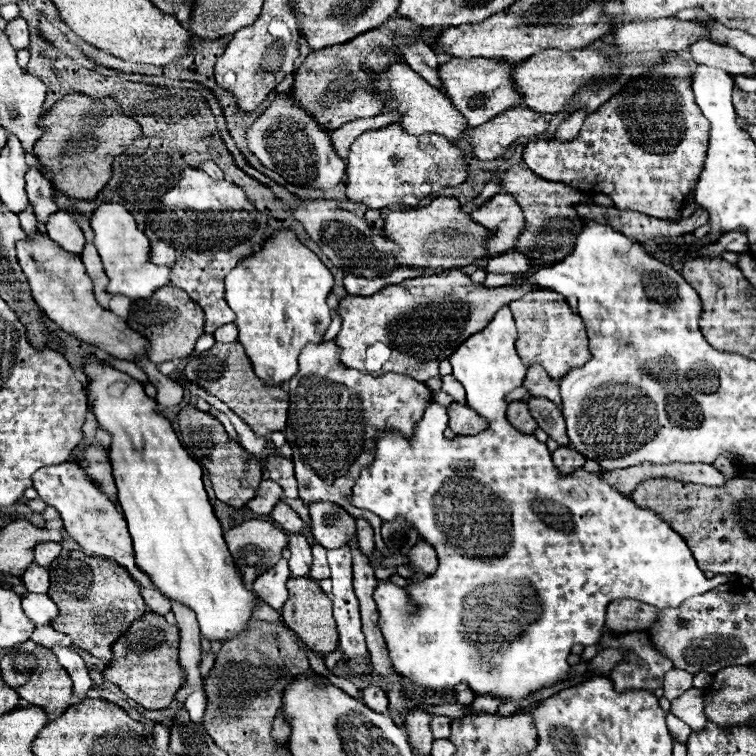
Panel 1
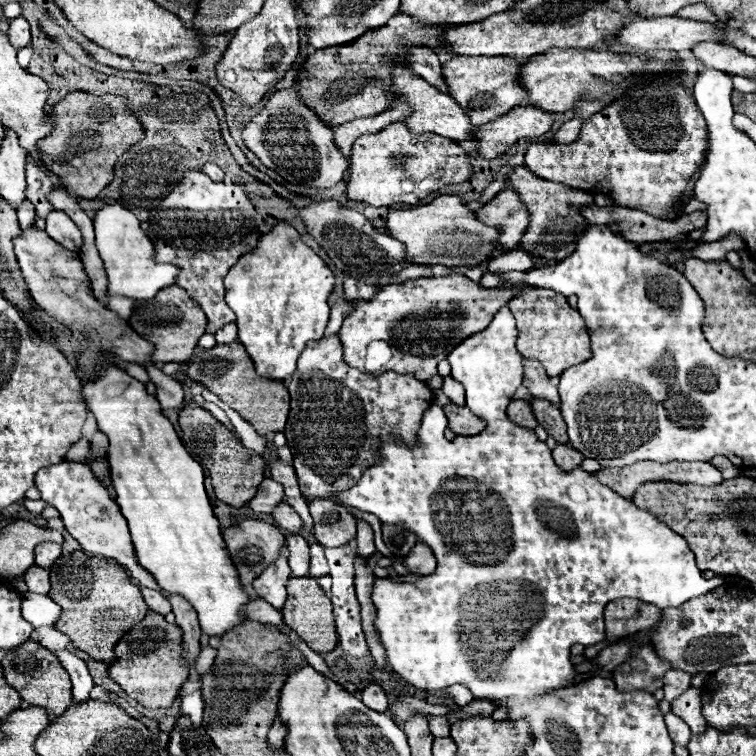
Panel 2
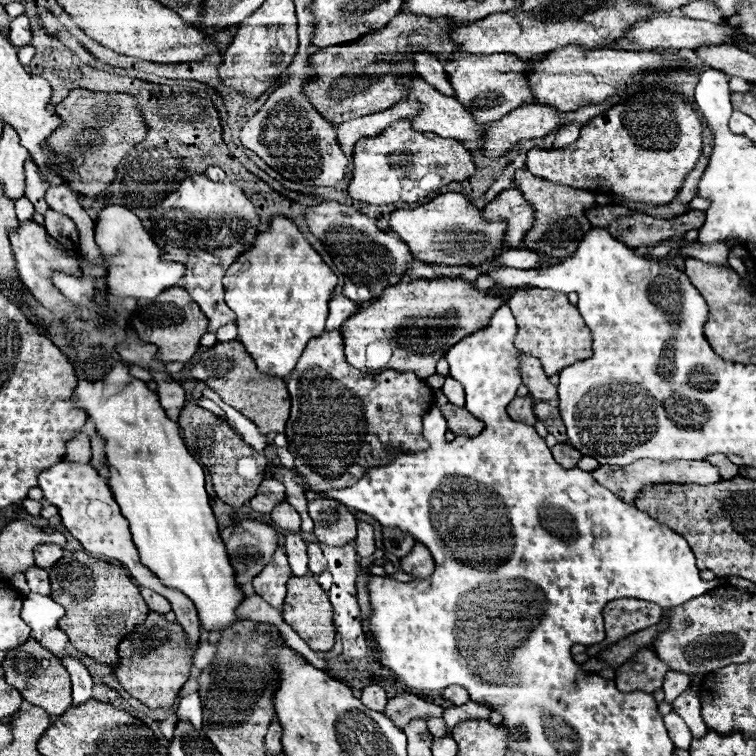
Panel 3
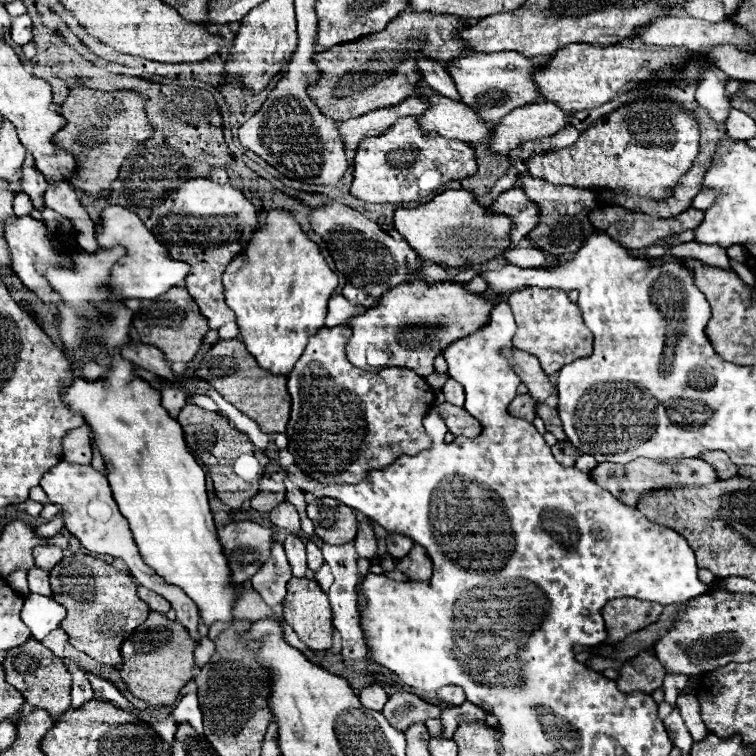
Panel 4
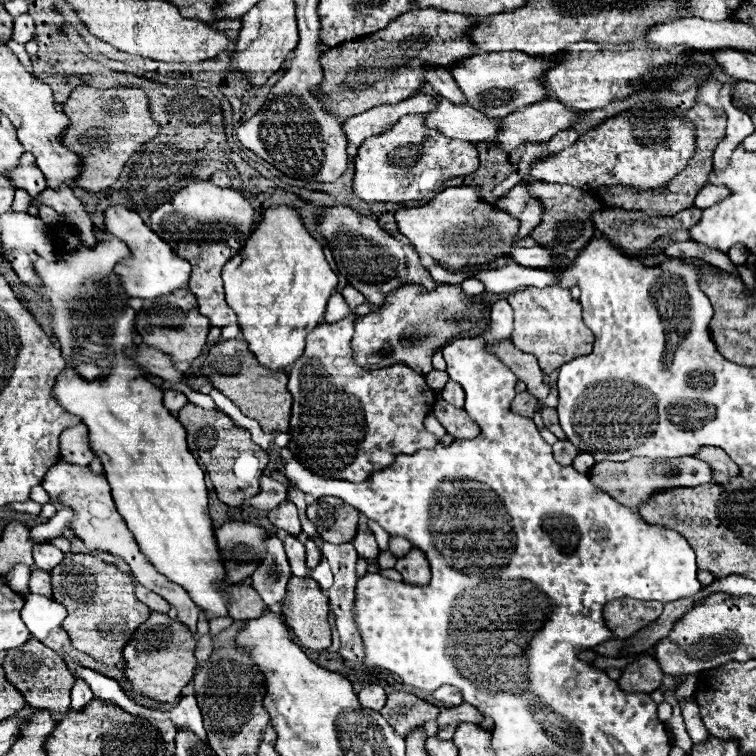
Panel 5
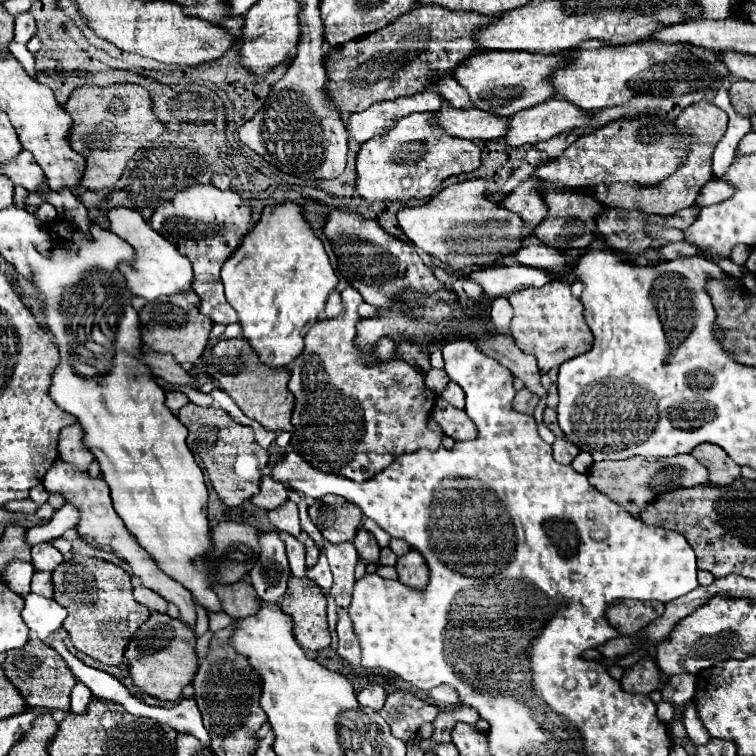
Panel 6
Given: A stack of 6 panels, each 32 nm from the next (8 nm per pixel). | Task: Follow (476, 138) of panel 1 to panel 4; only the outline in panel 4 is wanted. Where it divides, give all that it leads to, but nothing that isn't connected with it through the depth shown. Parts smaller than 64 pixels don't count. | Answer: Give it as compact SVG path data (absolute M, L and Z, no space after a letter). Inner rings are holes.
M554 102L530 104L516 108L510 116L504 116L494 126L494 138L488 142L492 152L506 154L528 140L544 140L554 136L558 130L570 126L570 112L562 110Z

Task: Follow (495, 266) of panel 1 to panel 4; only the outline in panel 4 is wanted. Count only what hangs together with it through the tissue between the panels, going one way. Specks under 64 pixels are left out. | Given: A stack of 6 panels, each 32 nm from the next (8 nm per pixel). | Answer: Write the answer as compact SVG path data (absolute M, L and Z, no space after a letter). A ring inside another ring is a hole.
M512 248L510 252L506 252L504 256L508 260L508 264L520 266L520 268L542 268L546 264L548 254L540 248Z

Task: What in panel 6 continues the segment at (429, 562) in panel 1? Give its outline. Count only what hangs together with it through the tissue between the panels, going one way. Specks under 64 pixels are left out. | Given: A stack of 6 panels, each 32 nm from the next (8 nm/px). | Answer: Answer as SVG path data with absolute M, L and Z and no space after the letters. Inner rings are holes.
M410 550L406 556L398 558L396 562L398 570L398 582L404 586L410 586L414 590L424 590L428 584L428 568L426 560L420 556L420 552Z

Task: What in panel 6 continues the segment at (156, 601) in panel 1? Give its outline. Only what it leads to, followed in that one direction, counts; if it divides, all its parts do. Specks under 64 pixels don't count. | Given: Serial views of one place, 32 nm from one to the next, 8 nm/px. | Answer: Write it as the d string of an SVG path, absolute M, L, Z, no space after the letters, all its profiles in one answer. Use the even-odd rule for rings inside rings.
M144 586L134 588L134 600L148 606L154 612L166 612L166 608L168 608L168 602L162 596L158 596L154 590L144 588Z

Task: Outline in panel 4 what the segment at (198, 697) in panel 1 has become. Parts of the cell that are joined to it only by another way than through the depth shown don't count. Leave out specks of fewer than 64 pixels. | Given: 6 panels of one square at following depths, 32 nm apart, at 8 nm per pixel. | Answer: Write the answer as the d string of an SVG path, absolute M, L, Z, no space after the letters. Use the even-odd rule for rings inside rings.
M188 694L182 696L182 700L178 702L178 706L170 712L170 716L174 718L176 724L190 724L200 736L204 736L204 728L202 728L202 712L198 706L198 698L196 694Z

